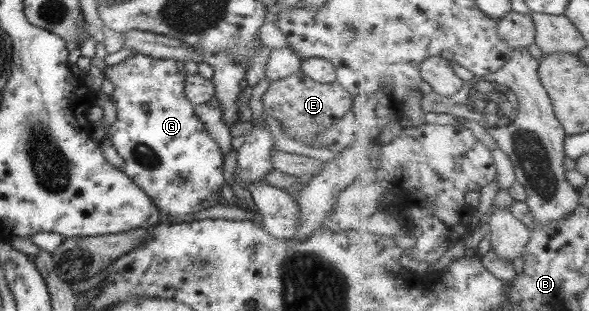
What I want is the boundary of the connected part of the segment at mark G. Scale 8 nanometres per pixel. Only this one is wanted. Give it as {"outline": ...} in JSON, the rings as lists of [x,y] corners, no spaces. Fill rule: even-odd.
{"outline":[[[140,53],[130,54],[123,61],[109,66],[108,69],[102,69],[104,78],[107,78],[110,84],[114,85],[113,93],[110,94],[110,98],[115,106],[116,119],[108,127],[108,132],[110,134],[109,142],[112,148],[116,150],[118,156],[120,156],[123,160],[121,171],[152,201],[152,204],[158,209],[160,220],[166,220],[166,218],[170,217],[170,223],[172,224],[178,224],[180,222],[191,220],[193,213],[218,203],[213,192],[220,190],[223,183],[223,154],[220,152],[218,145],[208,136],[207,130],[203,127],[203,123],[200,122],[200,119],[196,116],[196,114],[194,114],[194,105],[184,96],[183,93],[185,75],[188,70],[189,68],[185,66],[183,62],[178,62],[177,60],[150,58],[149,56]]]}

